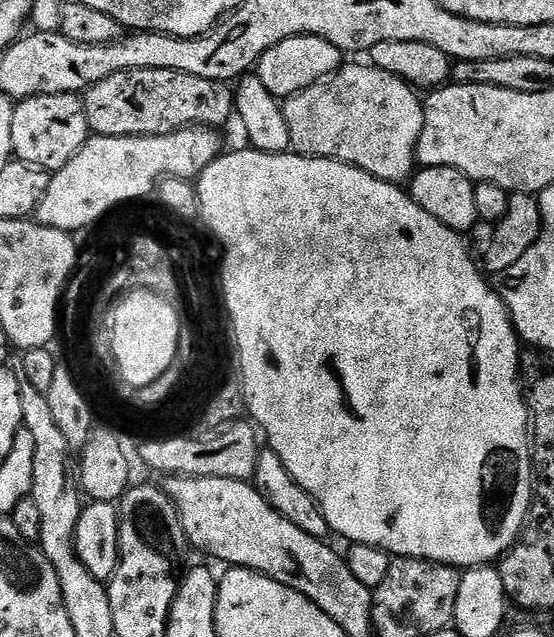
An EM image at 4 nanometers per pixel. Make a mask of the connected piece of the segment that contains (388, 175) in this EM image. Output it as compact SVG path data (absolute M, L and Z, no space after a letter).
M344 68L329 80L321 78L297 96L289 96L283 101L282 111L293 153L335 160L393 186L403 185L413 175L416 142L424 125L421 105L408 100L404 108L399 108L375 100L366 89L360 88L360 72L356 68Z

